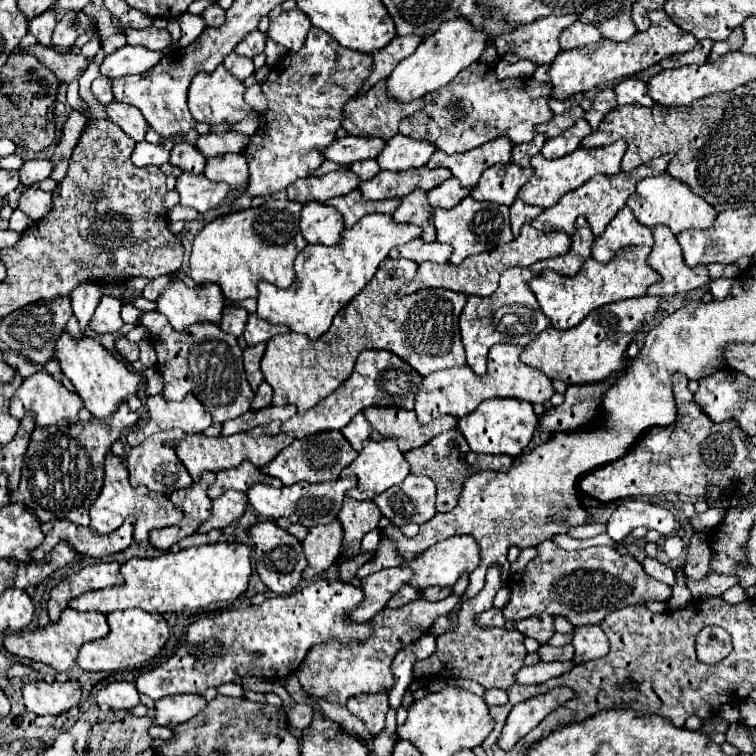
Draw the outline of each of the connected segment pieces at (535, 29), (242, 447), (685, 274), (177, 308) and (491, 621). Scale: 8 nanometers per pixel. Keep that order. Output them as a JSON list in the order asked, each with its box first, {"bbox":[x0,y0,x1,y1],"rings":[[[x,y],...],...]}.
[{"bbox":[493,16,577,64],"rings":[[[547,16],[531,22],[529,26],[517,26],[517,30],[505,32],[493,38],[493,46],[499,58],[507,62],[531,60],[537,64],[551,64],[561,52],[559,34],[571,26],[577,16]]]},{"bbox":[177,426,293,482],"rings":[[[263,426],[253,428],[249,432],[239,432],[233,436],[217,436],[217,438],[209,438],[203,434],[189,434],[185,436],[179,444],[177,444],[177,456],[179,460],[185,464],[187,472],[191,474],[193,482],[201,478],[201,474],[205,470],[209,472],[221,472],[221,470],[229,470],[229,468],[237,468],[241,462],[249,460],[253,462],[257,468],[269,464],[285,446],[289,446],[293,442],[291,434],[267,434]]]},{"bbox":[647,226,709,296],"rings":[[[655,226],[653,238],[655,238],[655,244],[649,254],[649,266],[657,270],[663,276],[663,280],[649,286],[647,290],[649,296],[685,294],[689,290],[709,284],[707,266],[687,268],[683,262],[681,246],[675,234],[667,226]]]},{"bbox":[157,276,225,330],"rings":[[[177,276],[173,284],[157,298],[157,310],[163,312],[173,330],[187,330],[197,322],[221,322],[221,312],[225,306],[223,292],[217,284],[187,288]]]},{"bbox":[475,608,509,628],"rings":[[[491,608],[491,610],[481,612],[481,614],[475,618],[475,622],[477,622],[481,628],[495,628],[495,626],[503,628],[505,624],[509,624],[509,622],[505,620],[505,616],[501,614],[499,608]]]}]

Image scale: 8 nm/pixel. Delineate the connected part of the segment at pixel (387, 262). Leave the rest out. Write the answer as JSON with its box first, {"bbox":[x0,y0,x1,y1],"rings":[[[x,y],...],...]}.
{"bbox":[261,258,467,412],"rings":[[[385,258],[383,264],[377,268],[373,280],[365,286],[363,292],[357,294],[357,298],[353,298],[353,302],[349,302],[343,310],[339,310],[339,314],[337,314],[335,320],[333,320],[333,326],[331,326],[321,338],[317,338],[317,340],[309,340],[307,336],[297,334],[297,332],[287,332],[287,334],[277,334],[277,336],[273,336],[273,338],[267,342],[267,350],[265,350],[263,360],[261,360],[261,372],[263,372],[263,376],[265,376],[265,382],[269,382],[269,386],[273,388],[273,398],[271,398],[271,402],[273,402],[275,406],[295,404],[295,406],[299,408],[299,412],[305,412],[305,410],[313,408],[317,402],[321,402],[323,398],[327,398],[333,390],[339,388],[339,384],[343,384],[343,382],[349,378],[349,374],[353,372],[353,366],[355,366],[357,356],[359,356],[363,350],[371,350],[371,348],[377,348],[377,350],[389,350],[389,352],[401,356],[401,358],[403,358],[407,364],[411,364],[421,376],[427,376],[427,374],[437,372],[437,370],[443,370],[443,368],[465,366],[465,350],[463,350],[463,344],[461,344],[461,338],[459,338],[459,314],[463,312],[463,308],[465,308],[465,304],[467,304],[467,296],[465,296],[465,294],[459,294],[459,292],[451,292],[451,290],[439,290],[439,300],[437,300],[437,294],[433,294],[431,290],[419,290],[419,292],[415,292],[415,294],[409,294],[409,296],[399,298],[399,296],[397,296],[397,290],[399,290],[401,286],[405,286],[407,282],[411,282],[413,278],[415,278],[415,262],[411,262],[411,260],[403,260],[403,258],[395,258],[395,260],[393,260],[393,258]]]}

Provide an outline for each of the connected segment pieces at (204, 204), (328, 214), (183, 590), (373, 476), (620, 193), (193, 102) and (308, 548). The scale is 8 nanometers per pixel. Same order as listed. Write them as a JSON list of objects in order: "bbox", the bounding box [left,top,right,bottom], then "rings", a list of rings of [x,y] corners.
[{"bbox":[177,172,231,214],"rings":[[[183,172],[177,178],[177,190],[181,196],[181,204],[195,208],[201,214],[223,204],[231,192],[231,188],[225,186],[225,182],[213,182],[203,174],[197,176],[189,172]]]},{"bbox":[301,202,341,244],"rings":[[[307,202],[301,210],[301,234],[309,244],[335,244],[341,240],[341,214],[321,202]]]},{"bbox":[69,542,251,614],"rings":[[[217,542],[217,544],[205,544],[197,548],[187,548],[179,552],[167,552],[159,558],[133,558],[121,566],[121,574],[125,578],[125,584],[111,586],[103,590],[87,592],[85,596],[73,598],[69,602],[69,608],[81,610],[81,612],[101,612],[111,614],[115,610],[127,610],[127,608],[141,608],[145,612],[183,612],[183,610],[197,610],[203,606],[209,606],[211,602],[223,602],[223,600],[237,600],[249,584],[251,576],[251,546],[249,544],[237,544],[237,542]]]},{"bbox":[341,438,411,500],"rings":[[[391,438],[391,440],[381,440],[381,442],[375,442],[375,440],[365,440],[363,442],[363,450],[359,452],[359,456],[353,460],[351,466],[347,466],[341,476],[347,478],[347,476],[357,476],[359,478],[359,484],[357,488],[349,490],[347,496],[355,498],[355,500],[373,500],[377,494],[381,494],[383,490],[395,486],[395,484],[401,484],[407,474],[411,472],[411,466],[409,462],[405,460],[403,452],[399,450],[397,442]]]},{"bbox":[531,154,673,236],"rings":[[[665,154],[665,156],[661,156],[661,158],[655,158],[655,160],[651,160],[651,162],[643,164],[643,166],[639,166],[639,168],[633,170],[631,174],[621,172],[621,174],[617,174],[617,176],[597,176],[597,178],[591,178],[589,182],[585,182],[585,186],[579,186],[577,190],[565,194],[565,196],[561,198],[561,202],[557,202],[555,206],[545,208],[543,214],[539,214],[539,216],[531,222],[531,226],[537,228],[537,230],[541,230],[541,232],[553,232],[553,230],[561,232],[561,230],[563,230],[565,234],[571,236],[571,234],[575,232],[575,220],[577,220],[577,216],[585,216],[585,218],[589,220],[589,224],[591,224],[593,234],[599,236],[599,234],[603,234],[603,230],[605,230],[605,226],[611,222],[611,218],[617,214],[617,210],[621,210],[621,208],[625,206],[627,198],[629,198],[631,194],[635,194],[637,182],[643,180],[643,178],[647,178],[647,176],[653,176],[653,174],[665,174],[665,172],[667,172],[667,164],[669,164],[671,158],[673,158],[673,154]]]},{"bbox":[187,66,251,126],"rings":[[[217,66],[217,70],[213,74],[197,74],[191,80],[189,100],[187,100],[189,110],[195,118],[195,122],[205,122],[209,126],[223,124],[223,122],[237,124],[251,112],[251,106],[243,100],[245,90],[247,88],[243,86],[243,82],[239,78],[233,78],[233,74],[229,74],[229,70],[225,70],[225,66]]]},{"bbox":[303,520,343,580],"rings":[[[333,520],[327,526],[309,528],[307,538],[303,540],[303,552],[309,562],[307,570],[303,572],[305,580],[333,566],[333,562],[339,558],[341,552],[341,540],[343,540],[343,530],[337,520]]]}]

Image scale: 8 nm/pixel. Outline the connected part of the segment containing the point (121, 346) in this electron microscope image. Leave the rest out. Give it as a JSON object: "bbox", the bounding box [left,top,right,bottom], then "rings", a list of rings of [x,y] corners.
{"bbox":[115,338,139,362],"rings":[[[117,338],[115,340],[115,348],[119,352],[119,356],[125,360],[125,362],[135,362],[139,360],[139,346],[135,342],[127,342],[125,338]]]}

